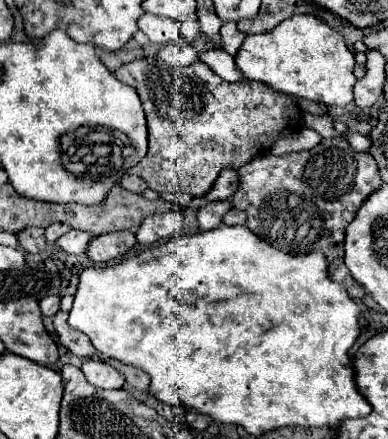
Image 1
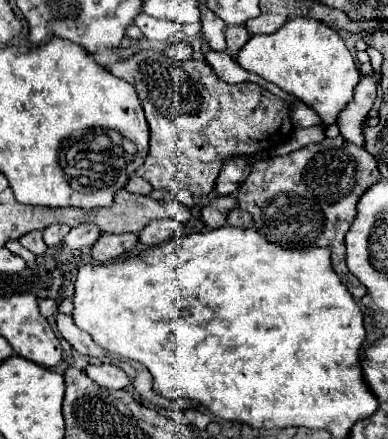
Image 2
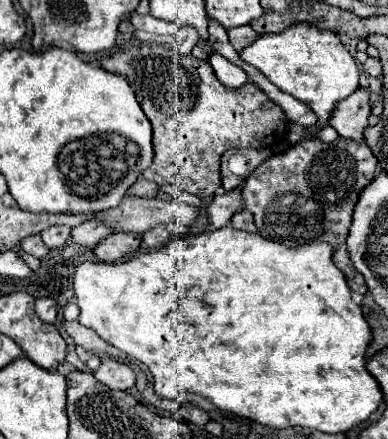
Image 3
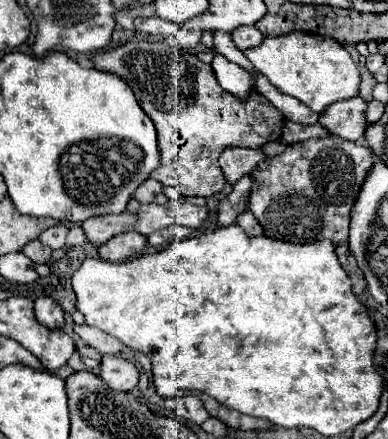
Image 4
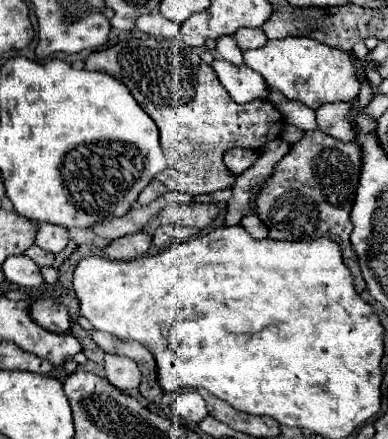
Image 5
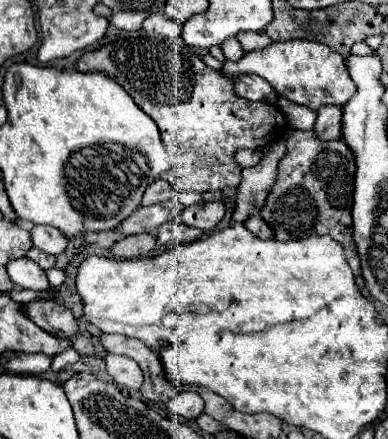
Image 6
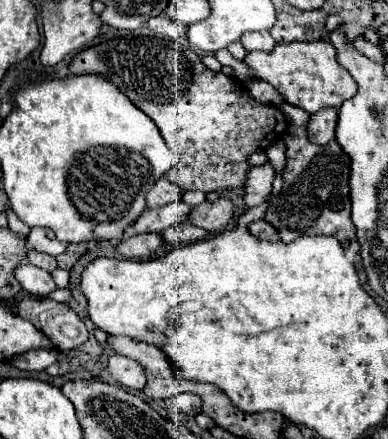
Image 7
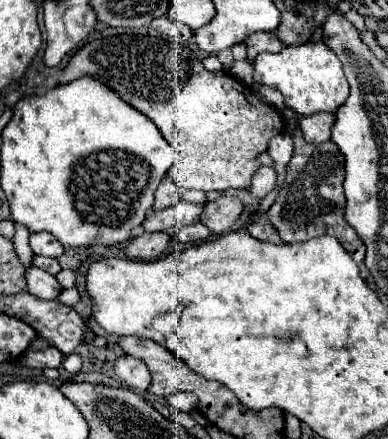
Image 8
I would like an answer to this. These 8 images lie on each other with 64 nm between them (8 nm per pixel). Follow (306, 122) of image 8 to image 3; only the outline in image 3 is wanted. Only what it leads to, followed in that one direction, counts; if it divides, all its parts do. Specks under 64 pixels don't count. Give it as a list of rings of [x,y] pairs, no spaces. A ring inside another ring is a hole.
[[[358,88],[352,96],[348,96],[336,106],[330,118],[330,126],[334,126],[340,136],[360,142],[362,132],[368,126],[368,116],[370,116],[370,92],[366,88]]]

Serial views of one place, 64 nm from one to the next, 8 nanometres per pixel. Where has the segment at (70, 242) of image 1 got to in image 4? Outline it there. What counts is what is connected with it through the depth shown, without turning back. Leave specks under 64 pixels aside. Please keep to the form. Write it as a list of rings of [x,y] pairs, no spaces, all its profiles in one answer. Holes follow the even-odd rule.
[[[124,212],[124,214],[108,214],[108,216],[92,216],[88,218],[82,226],[84,234],[86,234],[86,240],[92,242],[94,246],[100,246],[104,242],[108,242],[112,236],[120,234],[120,232],[126,232],[132,228],[134,224],[134,216]]]

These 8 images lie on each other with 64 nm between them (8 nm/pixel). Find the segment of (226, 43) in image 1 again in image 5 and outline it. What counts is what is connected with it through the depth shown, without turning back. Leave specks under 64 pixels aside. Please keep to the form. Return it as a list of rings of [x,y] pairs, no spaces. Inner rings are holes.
[[[240,28],[234,32],[234,40],[238,42],[240,50],[250,50],[250,48],[260,48],[268,38],[260,28]]]

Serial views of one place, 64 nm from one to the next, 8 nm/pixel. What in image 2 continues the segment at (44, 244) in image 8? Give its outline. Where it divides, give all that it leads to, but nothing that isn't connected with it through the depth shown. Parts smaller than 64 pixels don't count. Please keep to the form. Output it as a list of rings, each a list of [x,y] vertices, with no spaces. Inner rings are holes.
[[[52,224],[48,228],[44,228],[44,242],[48,246],[56,246],[62,242],[62,238],[70,232],[70,228],[66,224]]]

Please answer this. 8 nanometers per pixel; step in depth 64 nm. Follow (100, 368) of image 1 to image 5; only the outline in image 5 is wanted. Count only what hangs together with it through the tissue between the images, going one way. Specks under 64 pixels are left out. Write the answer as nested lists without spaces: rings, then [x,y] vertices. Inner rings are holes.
[[[106,354],[104,372],[106,372],[106,380],[118,390],[132,390],[132,388],[138,388],[140,384],[140,370],[136,362],[130,358]]]

